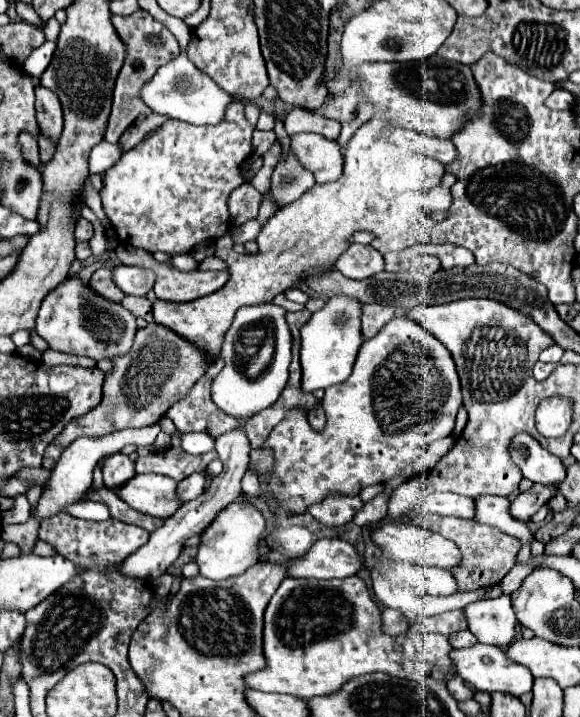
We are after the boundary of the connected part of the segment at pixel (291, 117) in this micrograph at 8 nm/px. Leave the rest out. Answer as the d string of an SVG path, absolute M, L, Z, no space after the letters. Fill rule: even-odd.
M292 108L292 112L284 120L284 128L289 135L298 132L316 132L324 134L330 140L336 140L340 134L340 122L334 122L332 118L324 118L318 110L306 110L306 108Z

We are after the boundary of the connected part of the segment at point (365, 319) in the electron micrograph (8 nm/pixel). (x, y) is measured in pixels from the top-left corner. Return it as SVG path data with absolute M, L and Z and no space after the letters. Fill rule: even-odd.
M362 304L362 338L374 338L380 328L390 322L396 316L394 306L384 306L384 304Z

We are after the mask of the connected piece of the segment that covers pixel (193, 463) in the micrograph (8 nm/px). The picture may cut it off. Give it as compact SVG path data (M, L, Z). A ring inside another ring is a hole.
M168 448L168 450L160 450L160 452L150 452L148 456L136 458L134 466L136 472L146 474L146 472L154 472L154 474L164 474L174 478L176 482L180 482L182 478L194 474L194 472L202 472L206 470L208 462L216 458L216 452L208 452L202 456L192 456L186 454L182 448Z

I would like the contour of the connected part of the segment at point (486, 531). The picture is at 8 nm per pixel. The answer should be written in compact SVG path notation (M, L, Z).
M416 514L414 516L414 524L424 526L424 528L436 532L436 534L442 534L444 538L452 540L460 548L462 560L450 572L452 572L452 576L454 576L454 580L458 584L458 590L462 590L462 592L500 584L500 580L516 564L518 552L522 548L520 538L504 534L504 532L500 532L496 528L490 528L490 526L480 526L480 524L476 524L472 520L464 520L464 518L436 516L436 514Z

